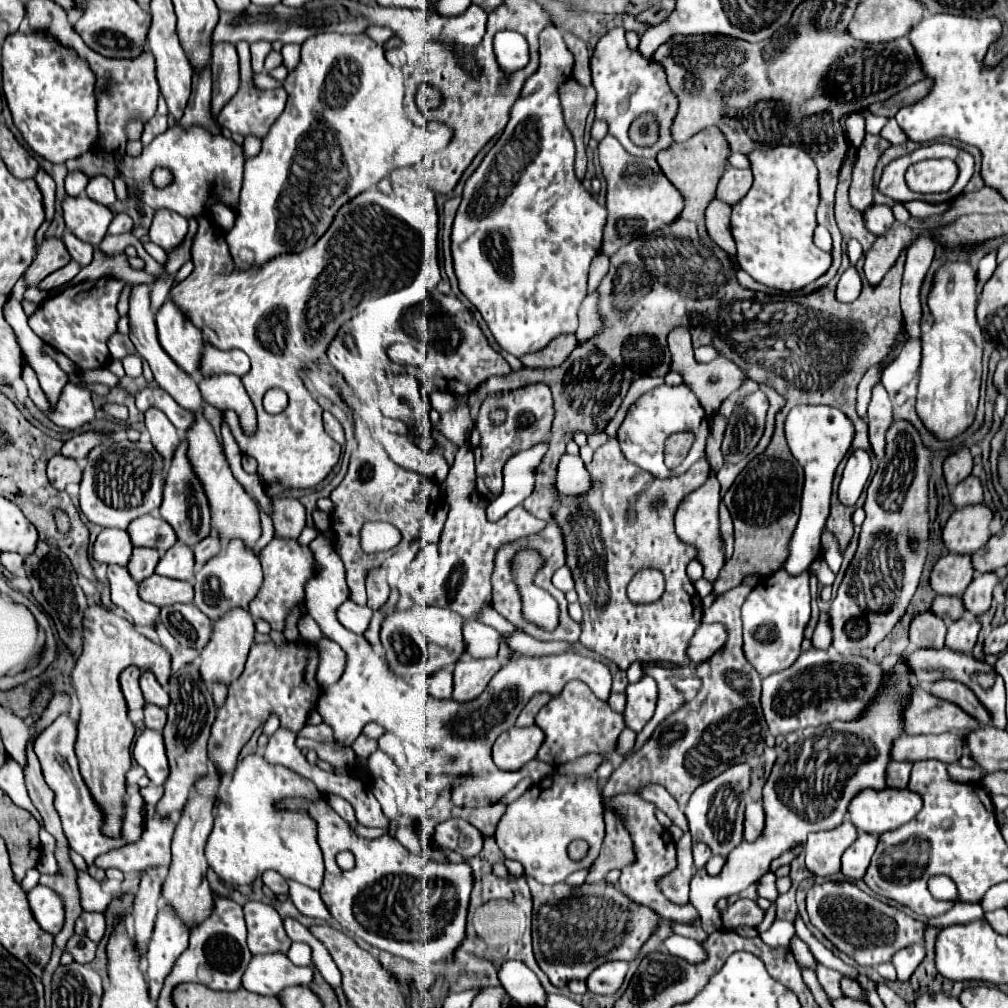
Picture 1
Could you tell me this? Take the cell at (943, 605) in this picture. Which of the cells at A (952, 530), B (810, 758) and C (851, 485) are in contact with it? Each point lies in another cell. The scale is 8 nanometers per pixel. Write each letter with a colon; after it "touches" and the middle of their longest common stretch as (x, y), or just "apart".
A: apart
B: apart
C: apart

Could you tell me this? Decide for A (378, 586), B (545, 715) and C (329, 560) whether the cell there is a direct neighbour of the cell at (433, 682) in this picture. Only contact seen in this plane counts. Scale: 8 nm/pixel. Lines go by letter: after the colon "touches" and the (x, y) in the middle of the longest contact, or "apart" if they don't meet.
A: apart
B: apart
C: touches (438, 698)

